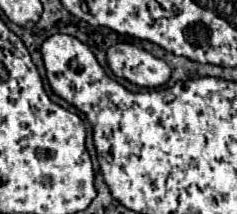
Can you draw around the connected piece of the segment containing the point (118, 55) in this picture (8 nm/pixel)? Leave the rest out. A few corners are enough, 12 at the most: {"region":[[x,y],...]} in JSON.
{"region":[[128,42],[106,54],[114,76],[140,88],[170,80],[164,60]]}

